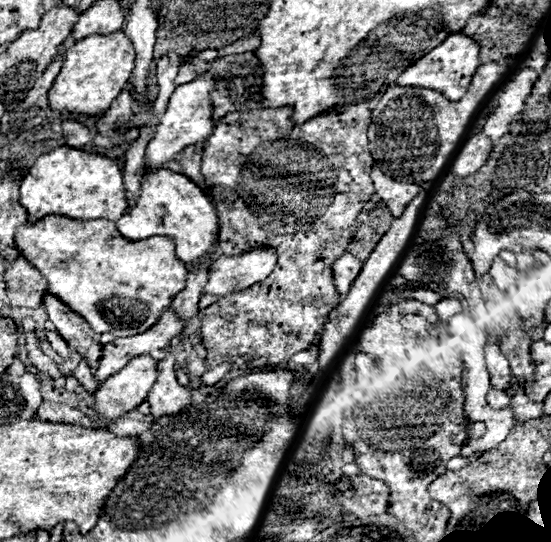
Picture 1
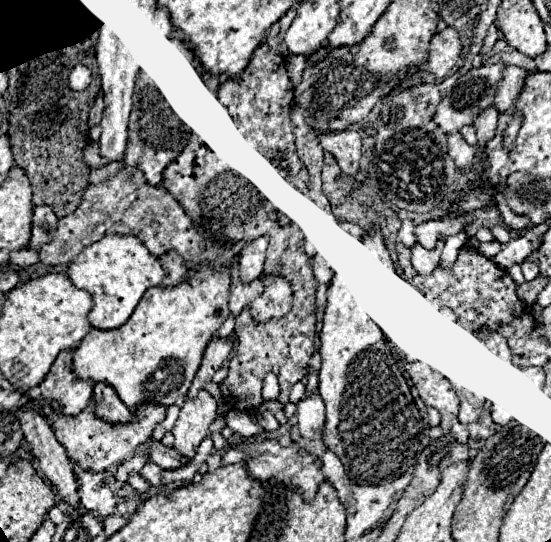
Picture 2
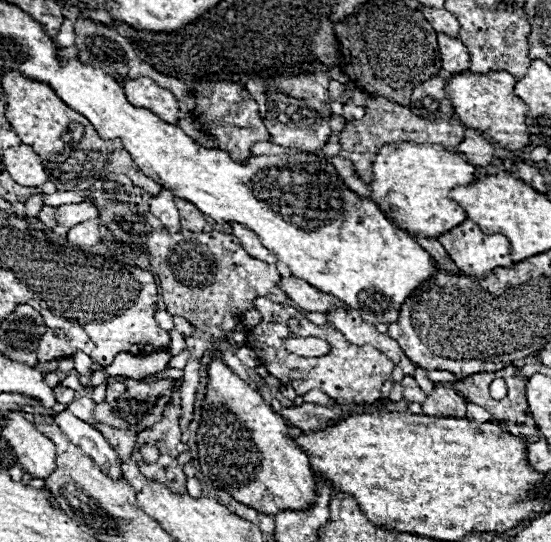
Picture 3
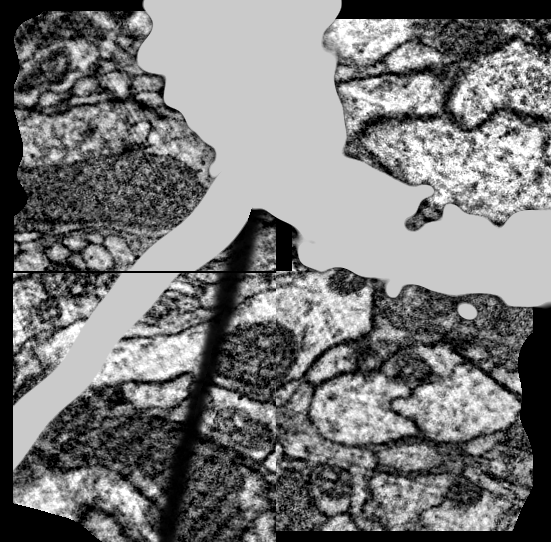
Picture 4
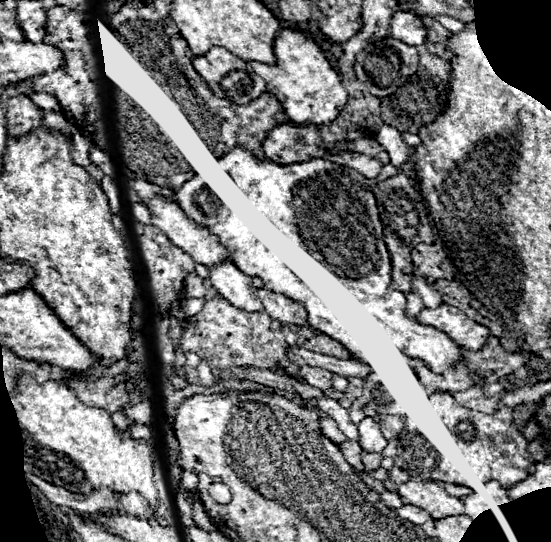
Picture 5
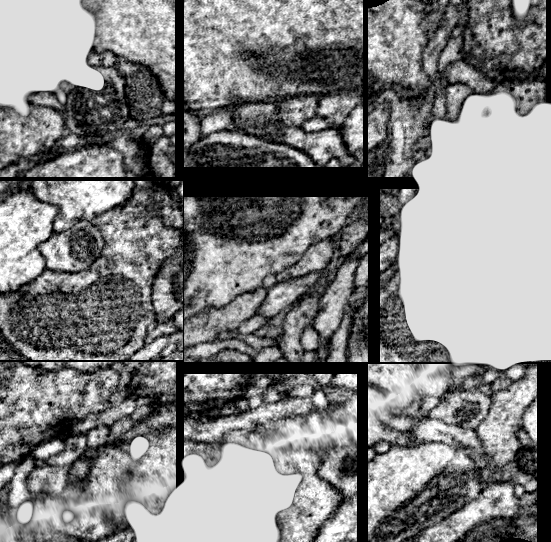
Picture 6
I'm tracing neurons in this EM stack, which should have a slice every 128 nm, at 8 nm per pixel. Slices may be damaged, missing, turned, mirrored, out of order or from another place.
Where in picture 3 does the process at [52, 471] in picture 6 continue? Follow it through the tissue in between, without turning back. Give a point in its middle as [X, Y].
[543, 458]

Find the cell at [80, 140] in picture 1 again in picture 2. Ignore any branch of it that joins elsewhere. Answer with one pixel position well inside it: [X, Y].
[6, 283]

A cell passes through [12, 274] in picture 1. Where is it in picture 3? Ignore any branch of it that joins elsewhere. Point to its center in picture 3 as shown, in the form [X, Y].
[476, 254]

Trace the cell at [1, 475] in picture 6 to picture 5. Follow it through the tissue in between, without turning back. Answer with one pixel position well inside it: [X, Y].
[51, 105]

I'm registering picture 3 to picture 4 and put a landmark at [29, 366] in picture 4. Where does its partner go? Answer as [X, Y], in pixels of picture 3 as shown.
[77, 76]

